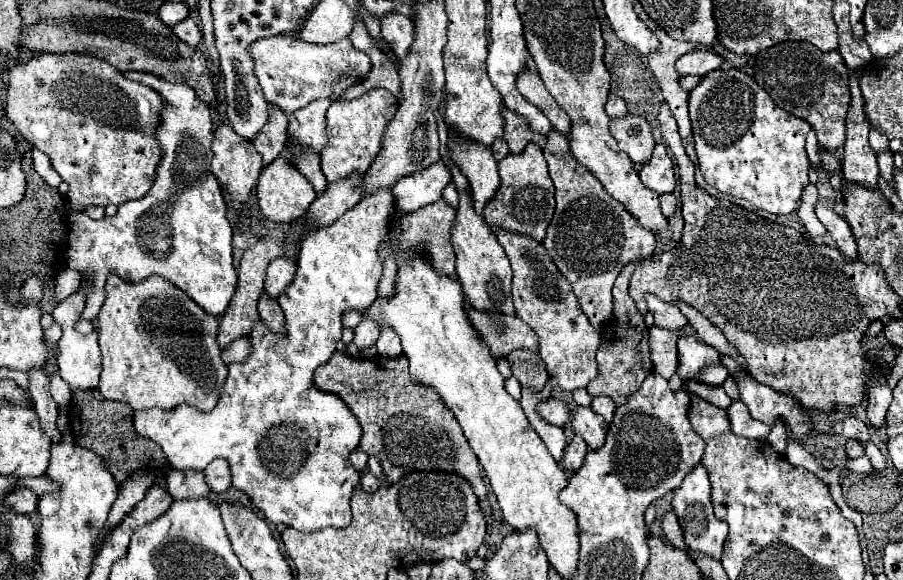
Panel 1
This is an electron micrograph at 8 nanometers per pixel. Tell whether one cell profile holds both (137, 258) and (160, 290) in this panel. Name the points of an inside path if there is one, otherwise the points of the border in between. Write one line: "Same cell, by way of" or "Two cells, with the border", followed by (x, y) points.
Two cells, with the border (115, 275), (133, 284), (138, 284), (152, 275), (157, 275), (171, 281), (172, 285), (175, 285), (188, 295)

